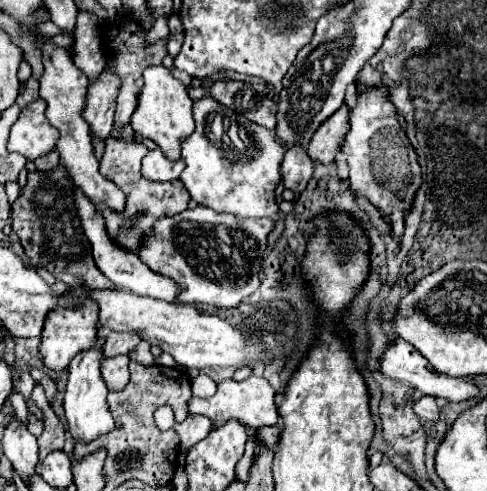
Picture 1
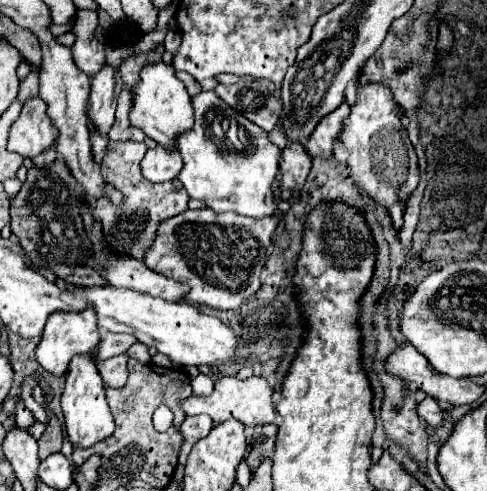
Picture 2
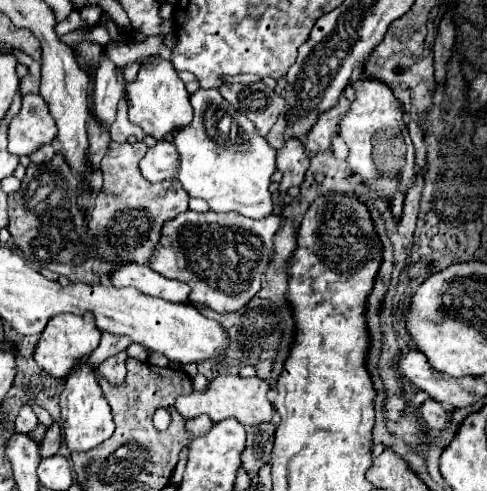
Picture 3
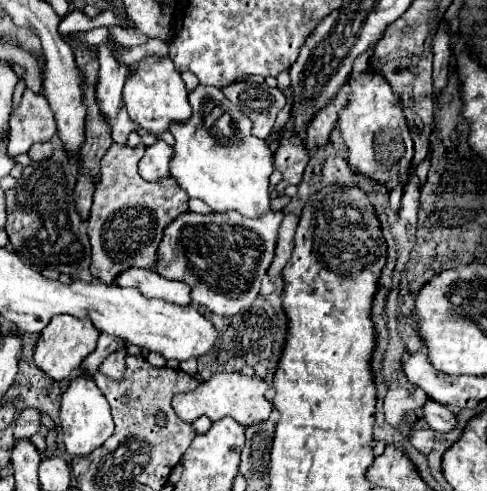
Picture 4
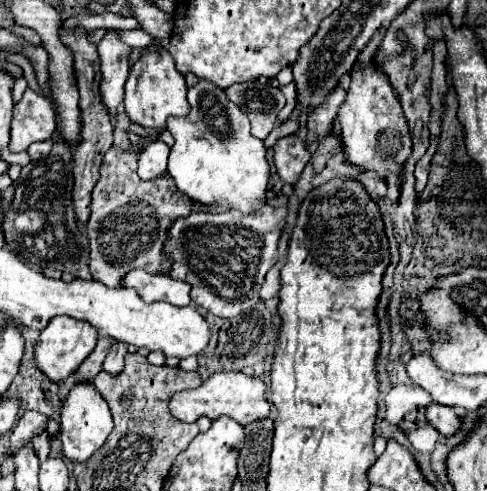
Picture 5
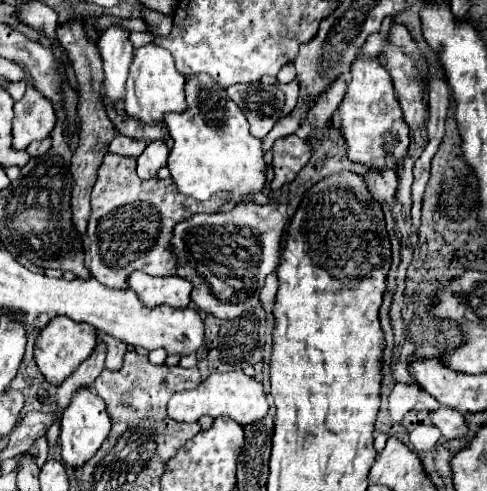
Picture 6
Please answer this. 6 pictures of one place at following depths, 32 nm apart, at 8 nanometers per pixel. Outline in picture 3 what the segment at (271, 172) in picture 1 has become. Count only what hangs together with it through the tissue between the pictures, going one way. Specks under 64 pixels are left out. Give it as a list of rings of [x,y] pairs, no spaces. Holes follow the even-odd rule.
[[[200,88],[190,96],[190,104],[194,108],[192,124],[174,134],[174,146],[180,152],[180,170],[176,178],[182,182],[188,196],[206,200],[214,212],[234,210],[248,218],[272,214],[274,202],[270,184],[276,172],[278,150],[272,148],[264,136],[256,134],[254,124],[232,108],[218,90]]]

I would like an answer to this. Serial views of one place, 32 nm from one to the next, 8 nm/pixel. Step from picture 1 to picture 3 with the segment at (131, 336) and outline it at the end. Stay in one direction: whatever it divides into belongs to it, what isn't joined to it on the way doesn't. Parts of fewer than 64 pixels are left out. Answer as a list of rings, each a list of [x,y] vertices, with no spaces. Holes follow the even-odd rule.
[[[102,332],[102,340],[98,344],[98,348],[90,354],[90,364],[94,364],[94,368],[104,362],[108,356],[116,354],[116,352],[124,352],[128,346],[132,344],[132,340],[128,340],[128,336],[112,336],[110,332]]]

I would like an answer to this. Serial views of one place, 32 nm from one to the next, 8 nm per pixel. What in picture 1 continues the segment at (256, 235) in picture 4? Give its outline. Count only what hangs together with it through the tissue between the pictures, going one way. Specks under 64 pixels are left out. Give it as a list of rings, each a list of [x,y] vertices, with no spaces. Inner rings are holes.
[[[196,206],[176,216],[156,220],[156,224],[152,226],[152,232],[148,236],[142,236],[138,256],[150,266],[152,272],[158,272],[162,276],[172,276],[174,280],[178,280],[176,278],[178,272],[172,272],[172,268],[178,270],[178,264],[184,264],[184,290],[178,294],[178,302],[210,304],[214,308],[234,308],[260,286],[258,272],[266,256],[266,236],[272,230],[272,226],[274,222],[270,218],[238,220],[228,214],[216,214],[214,210],[204,208],[204,206]]]

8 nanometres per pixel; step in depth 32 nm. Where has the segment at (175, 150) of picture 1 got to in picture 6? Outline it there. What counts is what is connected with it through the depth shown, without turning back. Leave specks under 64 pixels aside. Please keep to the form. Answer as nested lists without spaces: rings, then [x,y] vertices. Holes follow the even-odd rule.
[[[154,42],[138,48],[126,82],[124,106],[128,116],[140,120],[142,124],[162,124],[168,112],[186,112],[188,104],[184,98],[184,84],[186,78],[176,72],[176,66],[172,64],[172,54],[168,50]]]

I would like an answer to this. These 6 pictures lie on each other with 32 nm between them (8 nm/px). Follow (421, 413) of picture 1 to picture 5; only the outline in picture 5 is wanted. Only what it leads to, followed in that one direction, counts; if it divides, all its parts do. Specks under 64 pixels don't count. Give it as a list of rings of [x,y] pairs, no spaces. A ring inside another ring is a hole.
[[[430,404],[426,408],[426,420],[444,436],[454,434],[460,426],[460,416],[452,408],[444,408],[440,404]]]

